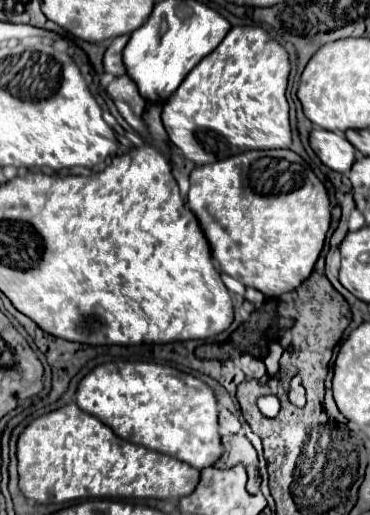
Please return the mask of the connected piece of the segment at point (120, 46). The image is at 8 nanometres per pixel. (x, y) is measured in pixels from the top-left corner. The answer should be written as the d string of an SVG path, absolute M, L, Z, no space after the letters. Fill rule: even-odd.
M128 34L114 38L104 52L104 70L110 72L112 76L126 74L126 68L124 68L124 62L122 62L122 50L124 50L128 38L130 38Z

